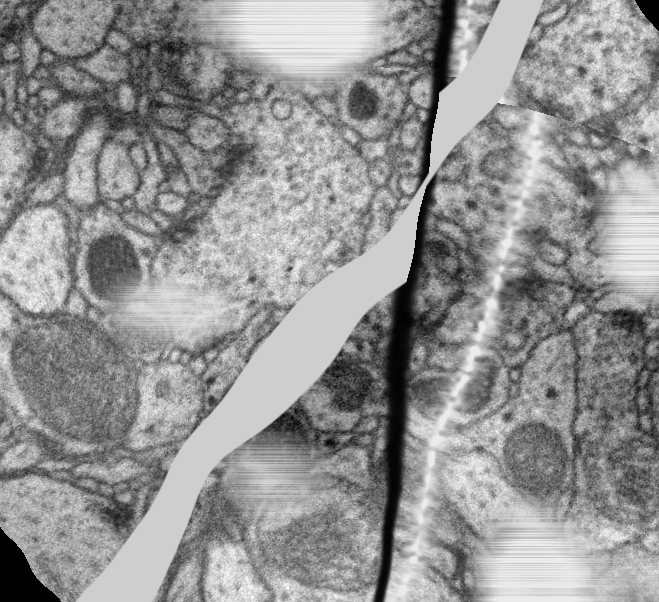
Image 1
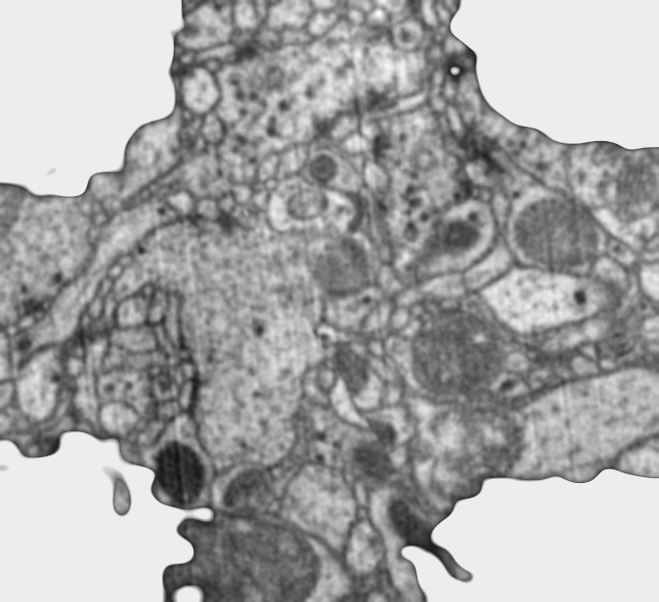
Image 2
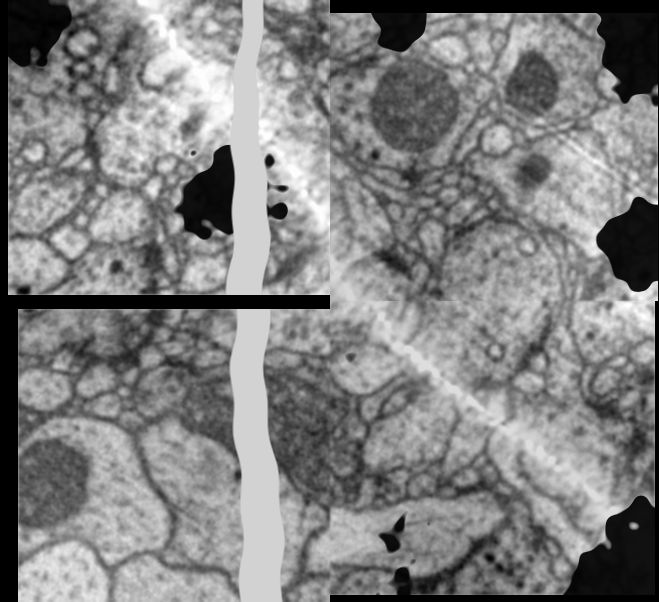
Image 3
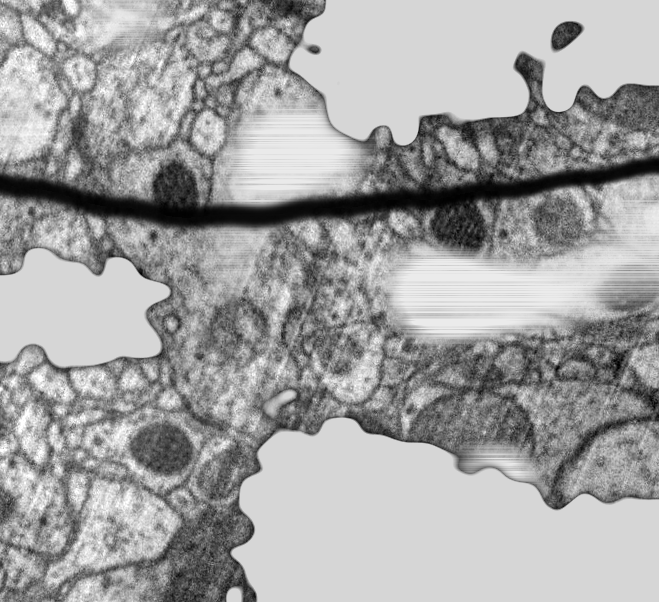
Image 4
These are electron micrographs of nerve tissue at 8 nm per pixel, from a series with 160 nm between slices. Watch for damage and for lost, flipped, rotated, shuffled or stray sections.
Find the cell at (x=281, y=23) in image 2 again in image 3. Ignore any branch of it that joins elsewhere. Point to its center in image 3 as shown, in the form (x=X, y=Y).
(x=452, y=49)

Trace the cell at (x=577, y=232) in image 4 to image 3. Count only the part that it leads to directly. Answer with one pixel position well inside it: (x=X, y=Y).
(x=122, y=217)

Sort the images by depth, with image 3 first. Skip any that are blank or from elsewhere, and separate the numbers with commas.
3, 4, 1, 2

